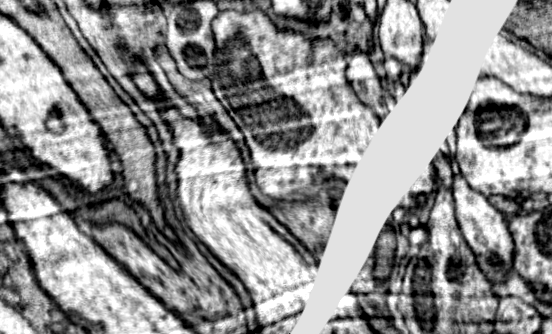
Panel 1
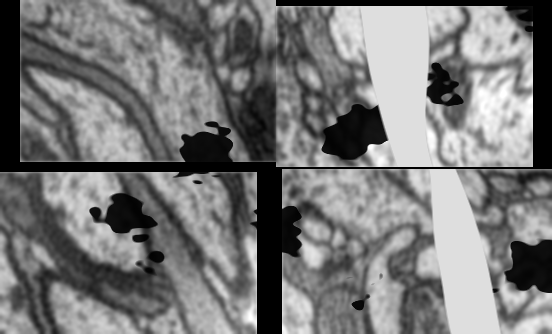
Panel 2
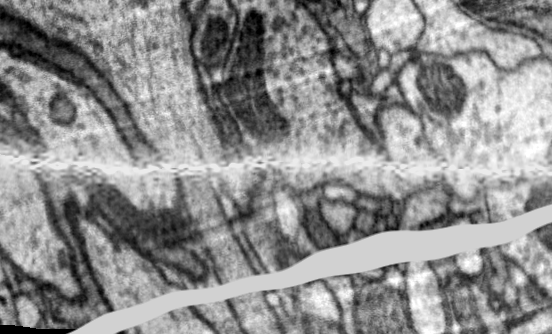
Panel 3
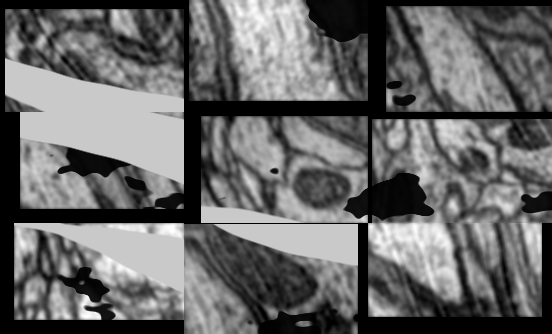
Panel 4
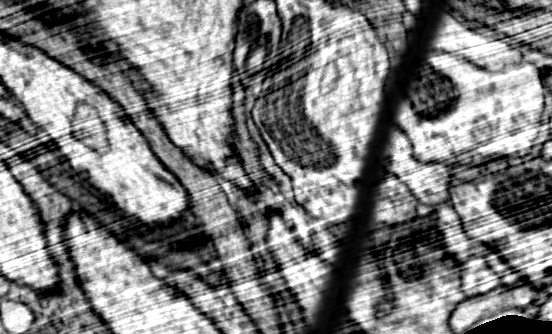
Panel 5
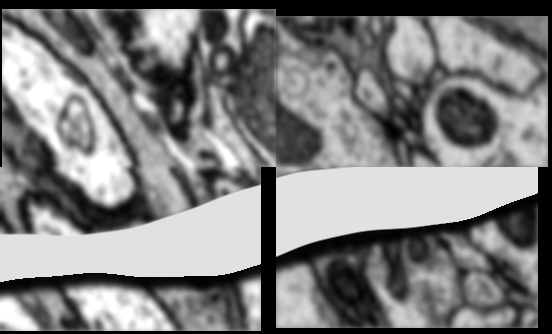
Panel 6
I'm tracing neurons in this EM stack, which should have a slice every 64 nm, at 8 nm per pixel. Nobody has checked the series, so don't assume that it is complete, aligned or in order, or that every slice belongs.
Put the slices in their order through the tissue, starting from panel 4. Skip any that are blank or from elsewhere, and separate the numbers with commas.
4, 1, 6, 5, 3, 2

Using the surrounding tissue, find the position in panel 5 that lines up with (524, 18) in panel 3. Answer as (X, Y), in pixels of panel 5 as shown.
(511, 29)

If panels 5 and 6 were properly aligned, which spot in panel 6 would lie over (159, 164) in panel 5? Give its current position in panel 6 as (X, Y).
(140, 164)

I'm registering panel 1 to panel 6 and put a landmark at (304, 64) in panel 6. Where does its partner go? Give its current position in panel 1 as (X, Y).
(294, 42)

